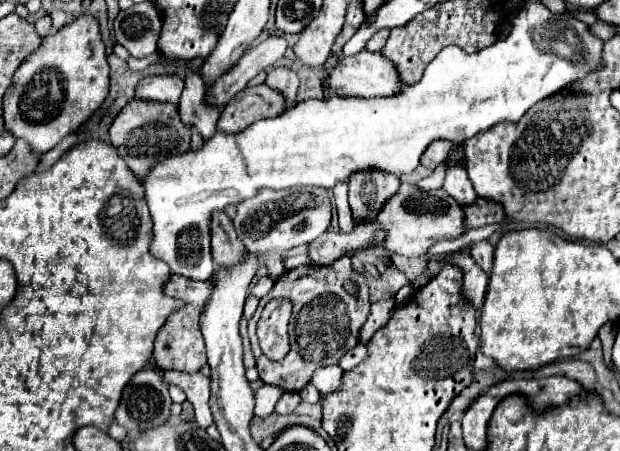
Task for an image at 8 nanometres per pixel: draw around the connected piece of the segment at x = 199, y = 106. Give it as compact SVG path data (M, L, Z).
M189 71L185 77L185 91L179 101L181 121L187 123L193 131L197 131L203 141L211 139L217 133L219 109L205 103L205 87L197 77L197 71Z

